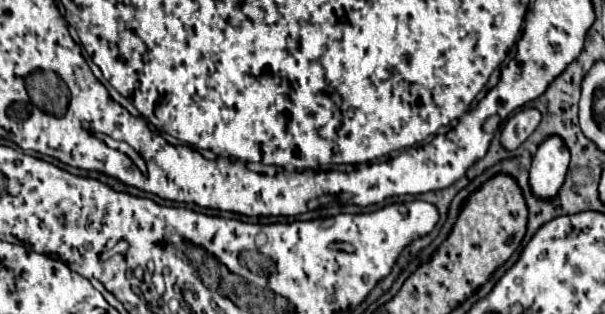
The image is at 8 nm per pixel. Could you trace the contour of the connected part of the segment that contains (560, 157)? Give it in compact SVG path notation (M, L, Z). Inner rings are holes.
M548 137L536 151L530 167L530 187L538 199L554 199L564 185L570 153L560 137Z

